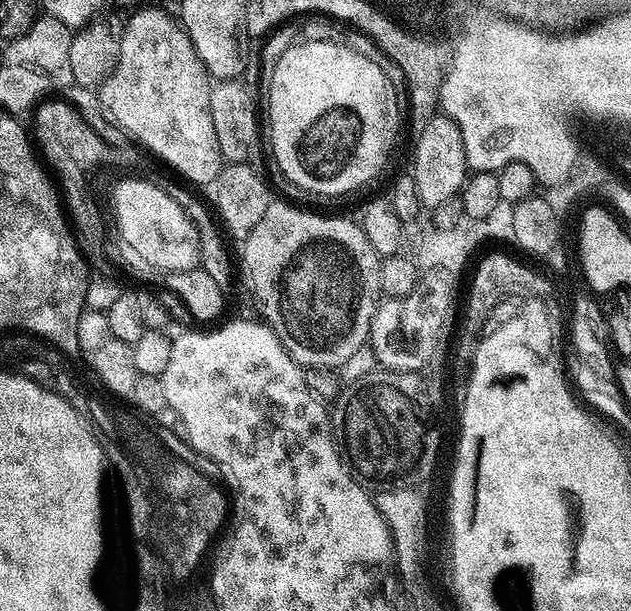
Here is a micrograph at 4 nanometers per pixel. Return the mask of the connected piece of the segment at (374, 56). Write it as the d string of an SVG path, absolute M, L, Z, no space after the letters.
M303 17L298 21L288 21L275 28L262 40L263 52L259 55L259 91L260 96L266 97L269 93L269 81L273 81L273 69L277 65L277 61L281 61L281 53L285 53L285 49L289 49L298 43L308 43L309 41L329 41L330 43L344 42L349 47L356 48L361 57L369 57L369 61L373 61L373 65L381 68L381 73L385 73L385 77L389 77L389 81L393 85L393 93L397 97L397 101L401 105L406 105L409 101L409 93L407 92L407 78L405 73L401 73L401 65L397 65L397 61L393 61L393 57L389 57L389 53L385 53L379 46L373 42L368 35L363 35L360 31L354 29L344 30L338 22L332 21L327 17Z

